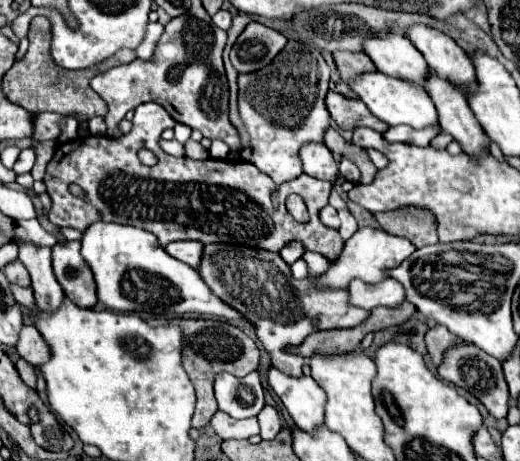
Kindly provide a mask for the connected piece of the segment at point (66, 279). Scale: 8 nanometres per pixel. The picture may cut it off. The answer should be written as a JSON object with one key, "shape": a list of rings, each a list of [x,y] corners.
{"shape":[[[69,241],[53,247],[53,271],[65,295],[79,307],[97,303],[93,273],[79,253],[81,241]]]}

